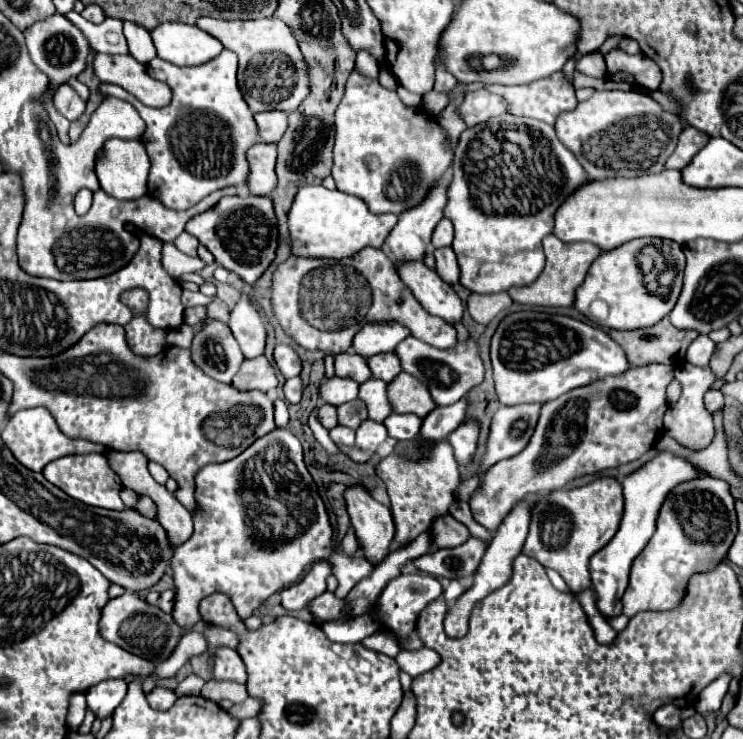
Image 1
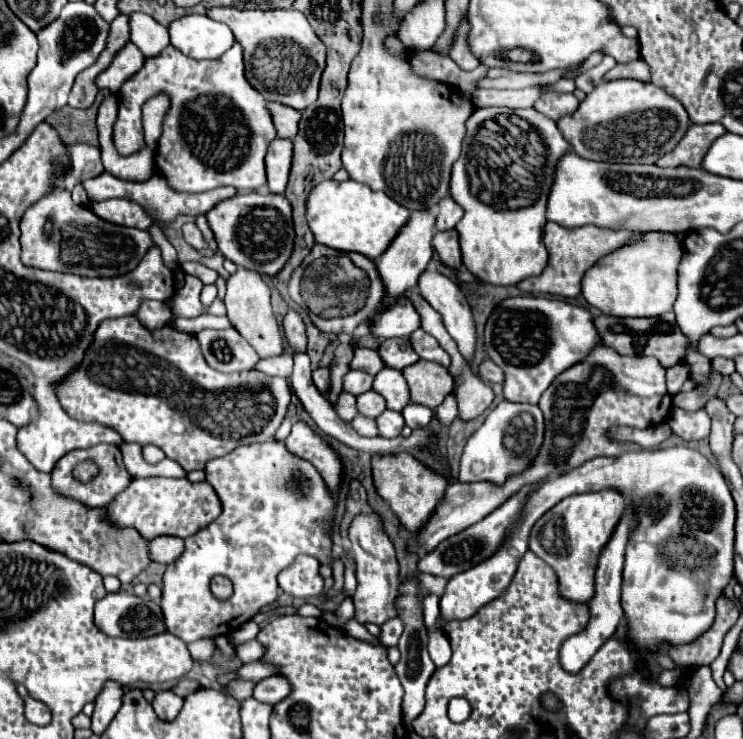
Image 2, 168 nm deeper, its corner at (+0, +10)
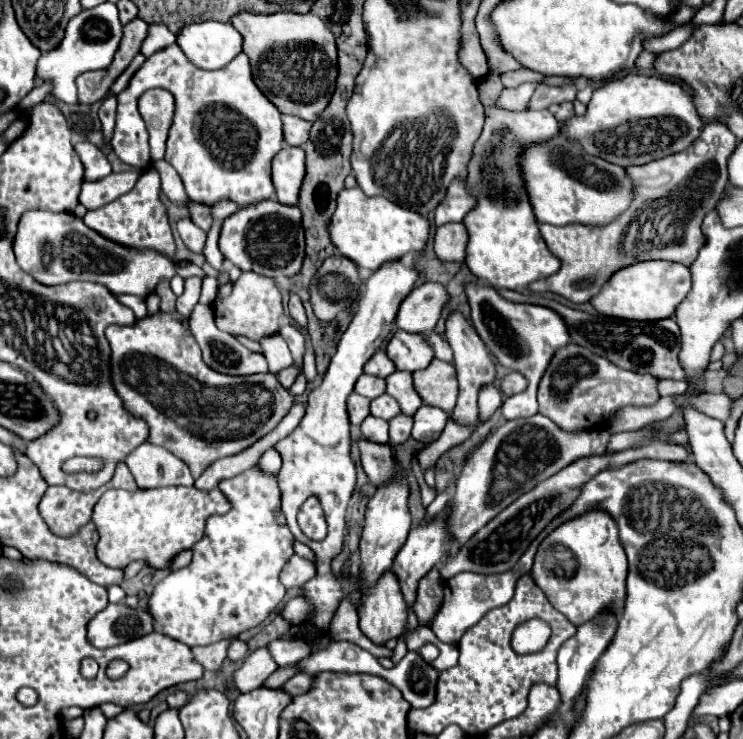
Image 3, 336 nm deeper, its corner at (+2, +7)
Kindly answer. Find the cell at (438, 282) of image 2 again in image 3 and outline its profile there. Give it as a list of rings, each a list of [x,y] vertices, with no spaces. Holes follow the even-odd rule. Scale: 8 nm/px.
[[[460,312],[450,314],[450,318],[446,322],[446,340],[454,350],[454,366],[458,370],[458,382],[460,382],[460,394],[458,394],[456,408],[452,412],[452,420],[460,426],[476,426],[476,424],[480,424],[478,392],[486,384],[496,382],[496,364],[492,362],[492,356],[490,356],[488,348],[484,346],[482,338],[476,334],[476,330],[468,324],[468,320]]]

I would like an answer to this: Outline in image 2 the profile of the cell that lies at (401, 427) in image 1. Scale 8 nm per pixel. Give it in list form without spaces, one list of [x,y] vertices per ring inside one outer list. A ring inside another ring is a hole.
[[[408,403],[404,409],[402,409],[402,417],[406,421],[406,425],[410,429],[422,429],[430,423],[434,411],[424,407],[424,405],[416,405],[416,403]]]

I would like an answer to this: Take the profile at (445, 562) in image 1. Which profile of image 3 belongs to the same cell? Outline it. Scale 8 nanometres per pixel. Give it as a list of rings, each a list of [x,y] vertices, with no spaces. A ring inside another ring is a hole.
[[[650,440],[644,446],[638,448],[630,448],[626,452],[618,452],[618,454],[602,454],[602,456],[588,456],[588,458],[580,458],[576,462],[572,462],[568,468],[562,468],[558,474],[550,476],[548,480],[540,482],[536,488],[532,488],[532,492],[526,492],[524,496],[520,496],[518,500],[514,500],[504,512],[500,512],[500,516],[496,516],[496,520],[492,520],[492,524],[488,524],[488,528],[480,530],[476,536],[472,536],[472,540],[460,548],[460,552],[456,552],[456,556],[452,556],[452,560],[446,560],[444,566],[440,568],[442,578],[452,578],[460,572],[478,572],[478,574],[500,574],[506,572],[510,568],[514,568],[514,564],[520,560],[520,556],[526,552],[526,548],[530,546],[530,542],[564,510],[568,510],[580,496],[580,488],[592,480],[598,472],[608,470],[608,468],[620,468],[622,464],[630,464],[634,460],[659,459],[672,462],[684,462],[690,460],[690,454],[686,448],[676,446],[676,444],[664,444],[658,440]]]

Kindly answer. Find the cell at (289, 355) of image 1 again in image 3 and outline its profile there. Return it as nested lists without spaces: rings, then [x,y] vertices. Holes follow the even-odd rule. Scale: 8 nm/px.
[[[290,292],[288,308],[290,308],[290,316],[296,320],[296,324],[300,328],[304,328],[306,326],[306,314],[304,314],[304,306],[302,306],[302,302],[300,302],[300,298],[298,298],[296,292]]]

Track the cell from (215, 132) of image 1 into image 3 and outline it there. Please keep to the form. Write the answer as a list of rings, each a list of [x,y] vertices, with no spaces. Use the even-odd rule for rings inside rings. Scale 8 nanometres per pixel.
[[[172,44],[156,52],[152,58],[144,62],[144,66],[130,80],[130,86],[122,94],[118,94],[118,112],[116,112],[116,124],[112,142],[110,142],[112,149],[122,162],[140,170],[148,168],[150,152],[148,152],[146,126],[138,112],[138,98],[150,88],[164,88],[172,92],[174,96],[176,110],[174,110],[174,120],[170,126],[170,136],[166,141],[164,159],[174,166],[174,170],[184,182],[188,196],[194,202],[216,204],[218,200],[228,198],[240,204],[240,208],[244,208],[244,206],[250,206],[250,204],[256,204],[274,196],[272,160],[286,144],[284,134],[282,134],[282,120],[276,106],[254,84],[246,54],[236,56],[236,60],[232,60],[222,70],[200,70],[194,64],[190,64],[190,60],[184,56],[178,44]]]

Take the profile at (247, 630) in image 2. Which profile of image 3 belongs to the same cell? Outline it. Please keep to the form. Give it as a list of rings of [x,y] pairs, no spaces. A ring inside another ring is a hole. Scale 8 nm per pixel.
[[[234,640],[228,648],[228,658],[234,662],[242,660],[246,654],[248,654],[248,644],[242,640]]]

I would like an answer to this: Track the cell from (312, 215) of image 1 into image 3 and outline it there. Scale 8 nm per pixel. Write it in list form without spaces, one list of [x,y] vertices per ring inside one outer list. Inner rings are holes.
[[[358,186],[348,190],[344,188],[338,196],[338,206],[336,206],[336,212],[334,212],[334,218],[330,222],[330,236],[332,236],[332,242],[336,244],[336,248],[340,248],[340,254],[350,258],[354,264],[358,264],[360,268],[368,268],[368,270],[378,270],[382,264],[386,262],[394,262],[394,260],[400,260],[402,256],[406,254],[420,254],[424,252],[426,248],[426,242],[428,242],[428,236],[430,236],[430,222],[426,216],[418,214],[418,212],[412,212],[412,210],[406,210],[406,208],[400,208],[398,204],[390,202],[388,198],[384,196],[378,196],[378,198],[368,198]]]

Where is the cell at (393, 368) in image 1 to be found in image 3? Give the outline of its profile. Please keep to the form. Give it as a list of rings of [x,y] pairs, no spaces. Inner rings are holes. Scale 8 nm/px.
[[[398,330],[390,338],[386,350],[388,350],[390,360],[396,364],[398,370],[414,372],[414,370],[426,368],[432,362],[434,350],[426,340],[428,334],[430,332],[412,334],[412,332],[406,332],[406,330]]]

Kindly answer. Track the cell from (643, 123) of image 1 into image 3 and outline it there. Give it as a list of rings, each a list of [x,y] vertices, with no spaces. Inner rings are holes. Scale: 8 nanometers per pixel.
[[[628,74],[594,90],[588,112],[570,118],[562,130],[576,138],[588,154],[626,168],[686,150],[700,136],[702,128],[704,122],[694,100],[680,84],[658,76]]]

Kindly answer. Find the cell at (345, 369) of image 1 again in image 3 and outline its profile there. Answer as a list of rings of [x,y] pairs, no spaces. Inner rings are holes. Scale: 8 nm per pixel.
[[[380,348],[380,350],[368,360],[364,372],[366,372],[366,374],[372,374],[372,376],[386,378],[386,376],[390,376],[392,372],[396,372],[396,366],[394,366],[394,362],[388,358],[386,350]]]

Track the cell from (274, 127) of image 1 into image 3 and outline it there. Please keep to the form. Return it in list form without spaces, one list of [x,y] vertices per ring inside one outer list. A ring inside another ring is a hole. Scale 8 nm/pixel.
[[[282,116],[282,124],[284,124],[284,140],[290,146],[304,146],[308,142],[312,128],[310,122],[296,116]]]

